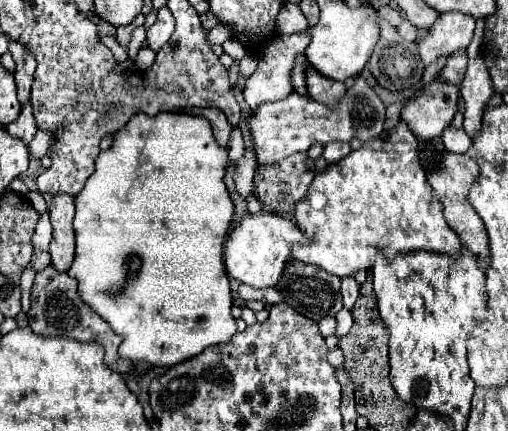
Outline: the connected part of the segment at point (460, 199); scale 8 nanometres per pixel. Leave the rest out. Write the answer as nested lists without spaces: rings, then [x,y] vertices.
[[[445,152],[445,166],[441,166],[441,170],[433,170],[433,174],[427,174],[427,180],[429,184],[433,186],[437,198],[441,200],[443,204],[443,212],[445,212],[445,220],[447,224],[457,232],[457,236],[461,238],[463,246],[469,248],[475,258],[477,258],[477,264],[483,272],[487,272],[491,260],[489,260],[489,240],[487,240],[487,230],[483,226],[483,220],[479,218],[479,214],[469,206],[469,200],[467,200],[467,194],[469,194],[469,188],[477,182],[479,178],[479,166],[475,160],[471,160],[469,156],[465,154],[453,154],[453,152]]]

